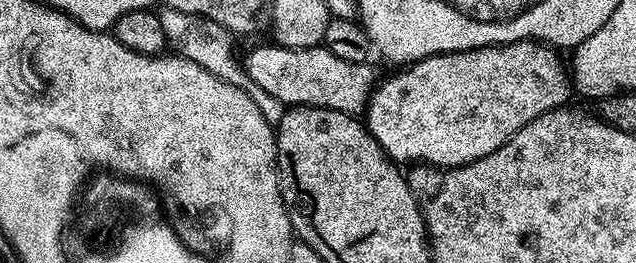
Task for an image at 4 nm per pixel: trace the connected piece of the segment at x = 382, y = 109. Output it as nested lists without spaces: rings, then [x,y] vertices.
[[[514,41],[511,45],[489,45],[486,49],[463,49],[460,53],[435,53],[432,57],[423,57],[419,61],[410,62],[406,67],[400,68],[403,69],[400,73],[395,73],[392,77],[387,77],[378,82],[375,88],[371,91],[371,97],[368,98],[367,104],[365,106],[365,114],[367,113],[367,117],[365,116],[365,124],[369,132],[373,135],[373,139],[377,139],[377,143],[381,146],[381,148],[387,153],[387,156],[391,158],[392,161],[396,163],[404,163],[403,161],[415,161],[411,163],[418,163],[423,167],[438,167],[442,170],[444,169],[456,169],[459,165],[468,165],[469,163],[473,163],[477,159],[481,159],[485,155],[493,155],[493,151],[497,151],[497,147],[501,147],[504,143],[508,141],[510,137],[513,135],[517,135],[517,131],[521,131],[521,127],[525,127],[528,125],[530,121],[533,119],[537,119],[541,115],[545,115],[549,111],[553,111],[554,109],[566,106],[567,96],[572,96],[573,93],[573,85],[569,80],[569,69],[565,64],[564,58],[563,61],[559,57],[560,54],[556,52],[554,48],[550,45],[544,45],[538,41]]]

